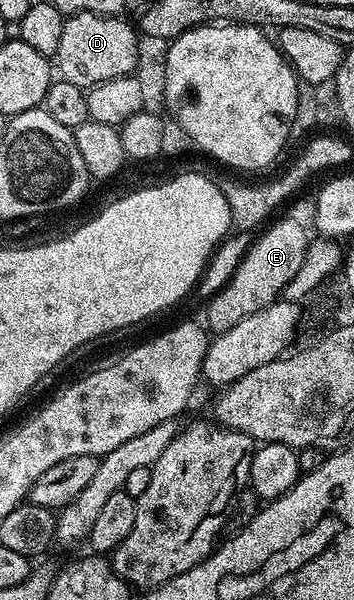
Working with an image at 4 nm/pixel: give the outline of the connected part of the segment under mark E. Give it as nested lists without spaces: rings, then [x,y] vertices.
[[[282,218],[275,226],[269,226],[261,231],[263,234],[259,238],[255,237],[251,241],[249,250],[232,277],[227,280],[226,286],[205,303],[211,331],[214,329],[214,332],[221,332],[232,328],[232,324],[240,324],[244,316],[264,308],[270,302],[279,301],[288,280],[300,272],[300,264],[308,245],[305,228],[294,218]]]

